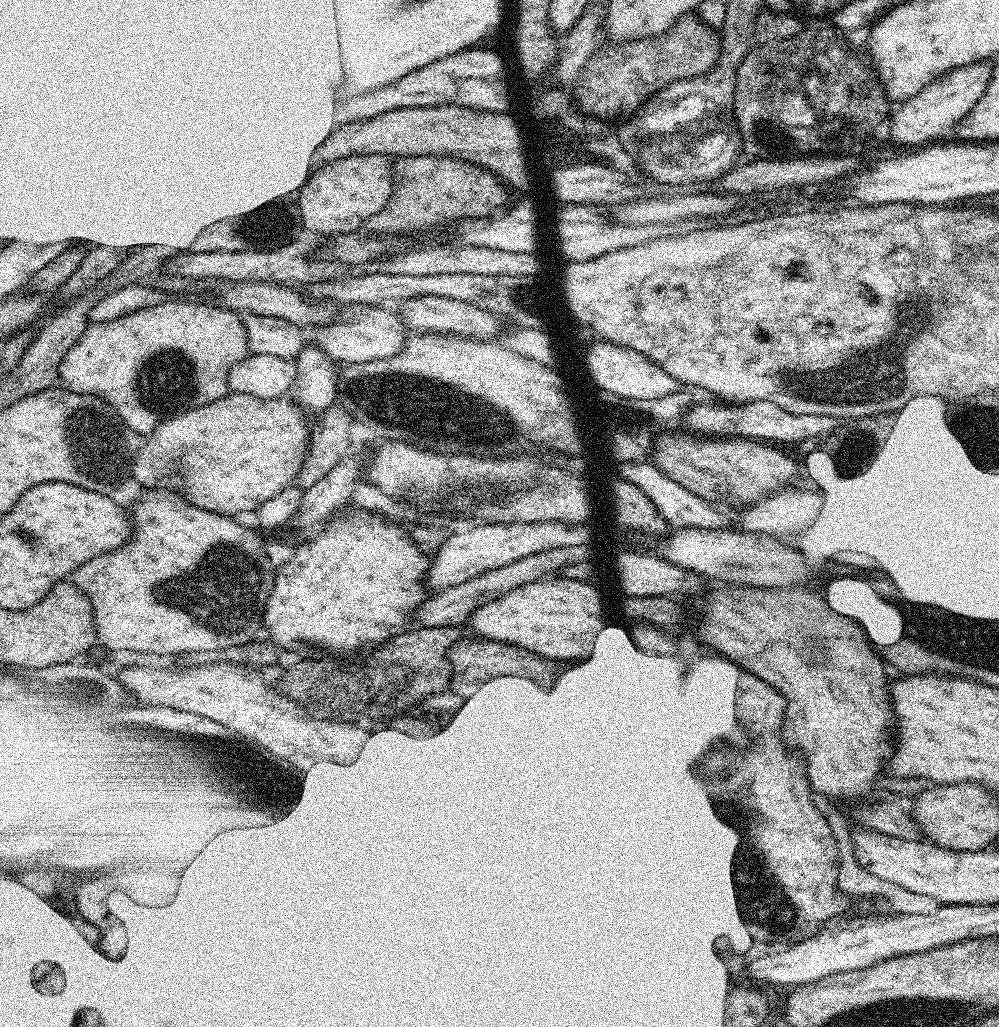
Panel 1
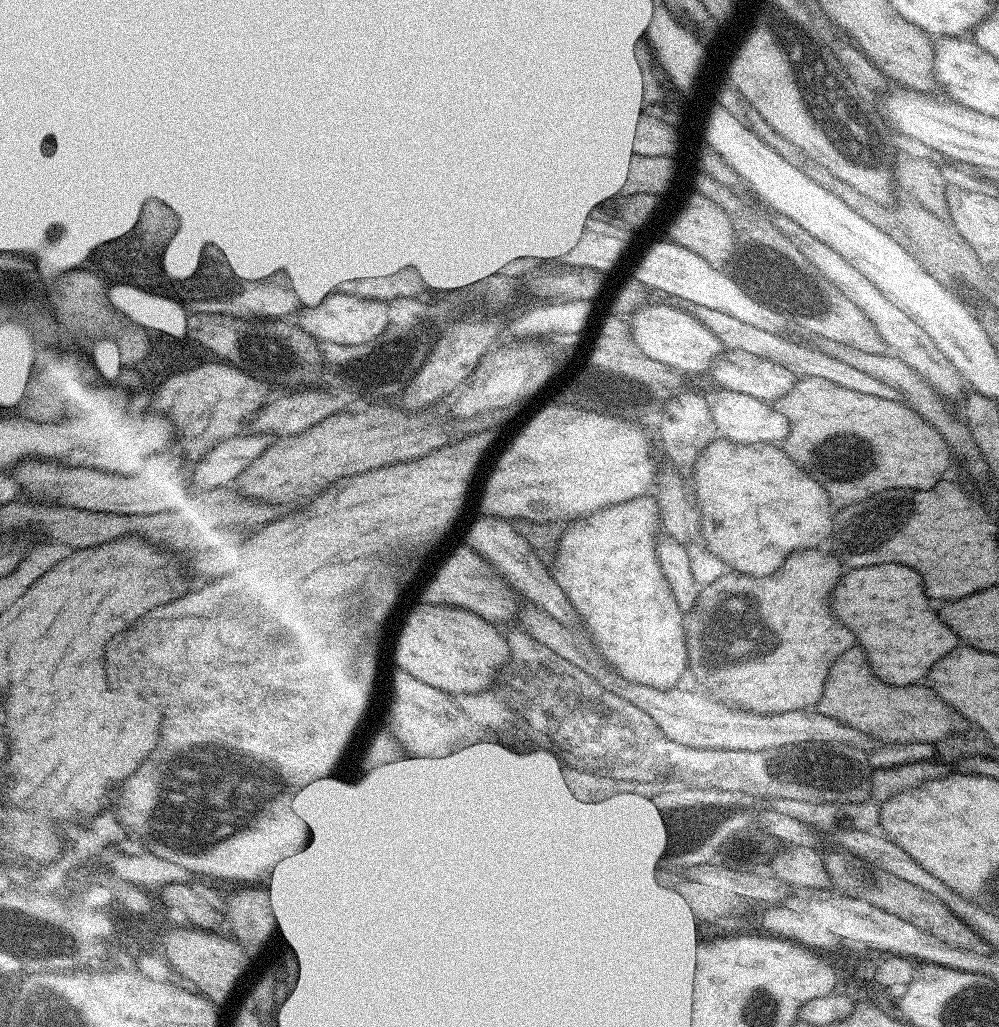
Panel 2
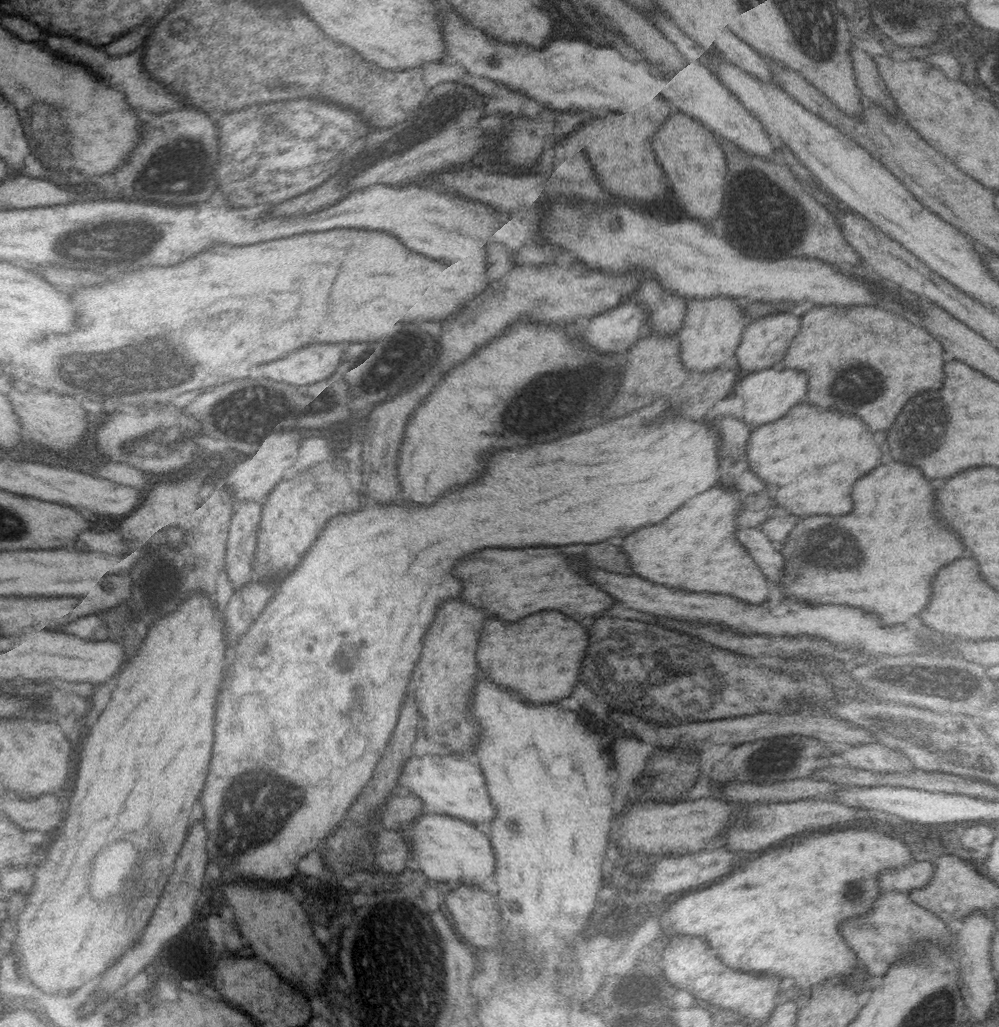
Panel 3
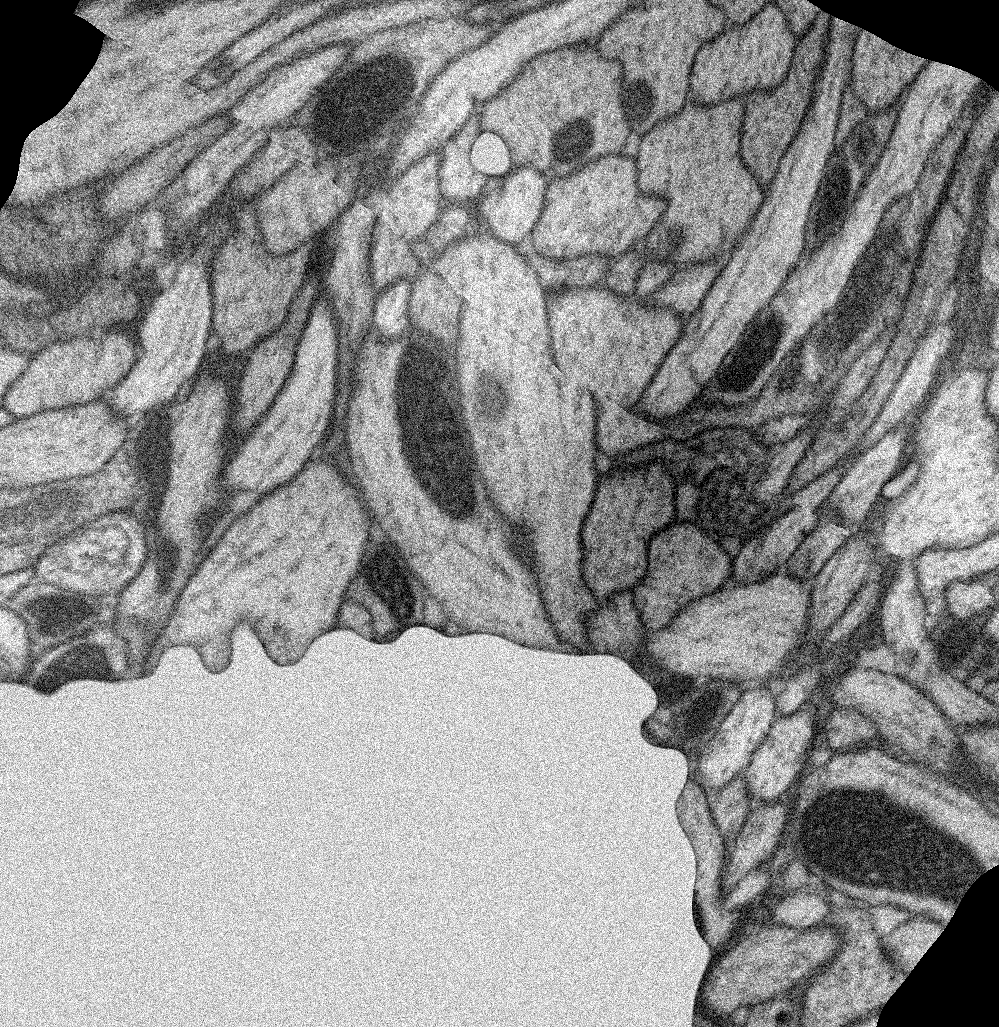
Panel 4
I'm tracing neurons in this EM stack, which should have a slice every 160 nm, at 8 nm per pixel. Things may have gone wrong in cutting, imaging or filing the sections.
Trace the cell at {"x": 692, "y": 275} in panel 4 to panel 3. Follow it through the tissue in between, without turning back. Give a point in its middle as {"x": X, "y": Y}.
{"x": 756, "y": 541}

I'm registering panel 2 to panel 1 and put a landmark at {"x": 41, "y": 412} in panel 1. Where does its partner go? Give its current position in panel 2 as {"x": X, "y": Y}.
{"x": 946, "y": 506}

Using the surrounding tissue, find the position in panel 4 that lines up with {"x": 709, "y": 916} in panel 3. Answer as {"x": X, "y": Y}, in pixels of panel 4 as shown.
{"x": 917, "y": 531}

